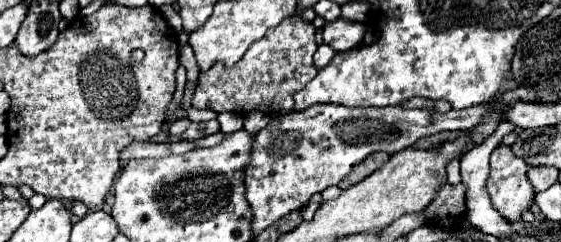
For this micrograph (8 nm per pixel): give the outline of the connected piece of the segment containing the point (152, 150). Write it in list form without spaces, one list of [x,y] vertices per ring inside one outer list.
[[[133,142],[121,150],[119,158],[121,158],[121,166],[125,166],[129,160],[135,160],[135,158],[161,158],[161,156],[169,156],[169,154],[181,154],[191,148],[195,148],[195,144],[191,144],[191,142],[181,142],[181,144]]]

